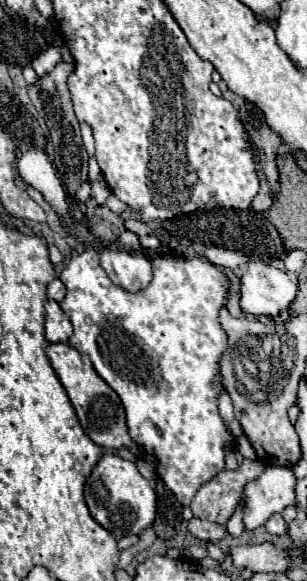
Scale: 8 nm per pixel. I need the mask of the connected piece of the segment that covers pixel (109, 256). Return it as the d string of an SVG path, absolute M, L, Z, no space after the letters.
M104 247L100 251L100 265L116 285L128 291L140 291L152 279L152 265L146 257L134 257L120 249Z

